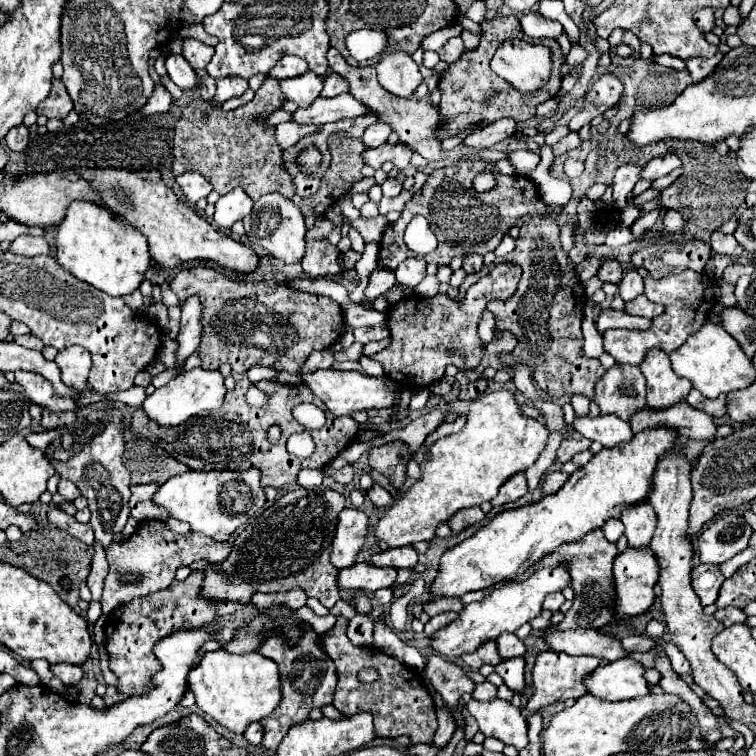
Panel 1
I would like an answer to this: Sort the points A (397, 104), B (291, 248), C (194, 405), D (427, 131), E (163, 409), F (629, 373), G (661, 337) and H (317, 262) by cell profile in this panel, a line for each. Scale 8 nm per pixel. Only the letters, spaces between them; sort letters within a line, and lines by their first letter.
A D
B
C E
F
G
H

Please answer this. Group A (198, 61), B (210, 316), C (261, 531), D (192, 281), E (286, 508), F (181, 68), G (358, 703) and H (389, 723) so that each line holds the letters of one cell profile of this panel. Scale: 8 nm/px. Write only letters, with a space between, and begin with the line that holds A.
A
B D
C E
F
G H

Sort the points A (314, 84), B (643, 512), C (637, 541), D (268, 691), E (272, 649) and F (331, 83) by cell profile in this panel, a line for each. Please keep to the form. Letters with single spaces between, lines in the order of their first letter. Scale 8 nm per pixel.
A
B C
D
E
F

